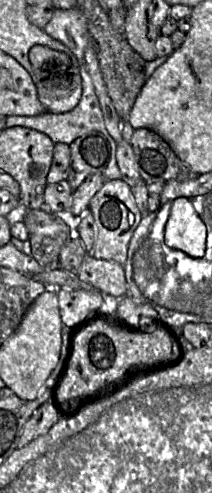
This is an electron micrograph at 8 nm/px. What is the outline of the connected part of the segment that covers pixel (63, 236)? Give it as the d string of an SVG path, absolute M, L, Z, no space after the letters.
M26 209L23 223L29 235L31 256L43 266L59 266L61 248L71 238L65 222L51 211Z

